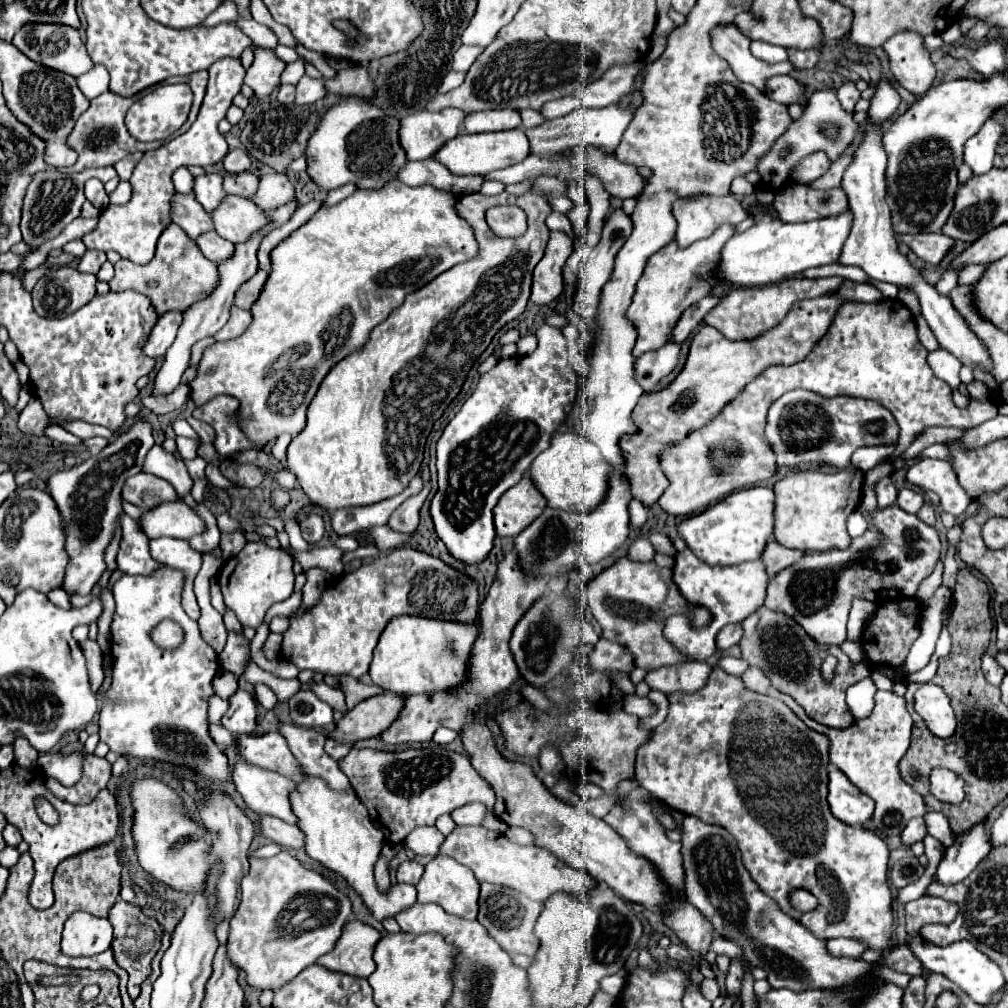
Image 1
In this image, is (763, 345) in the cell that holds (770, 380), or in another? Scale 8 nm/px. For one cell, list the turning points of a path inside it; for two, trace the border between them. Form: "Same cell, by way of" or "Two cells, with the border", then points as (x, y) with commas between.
Two cells, with the border (736, 399), (752, 380), (761, 376), (769, 367), (777, 365), (791, 366), (805, 360), (806, 356)

